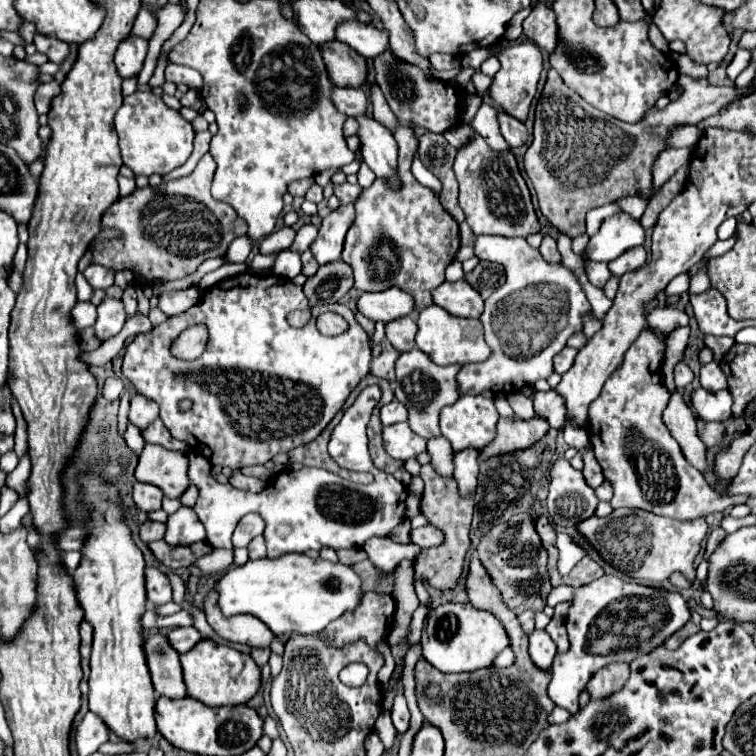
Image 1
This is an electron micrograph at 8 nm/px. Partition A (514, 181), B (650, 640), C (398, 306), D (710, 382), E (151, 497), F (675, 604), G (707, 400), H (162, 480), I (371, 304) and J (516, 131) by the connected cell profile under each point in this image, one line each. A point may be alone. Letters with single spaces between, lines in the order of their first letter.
A
B F
C I
D
E
G
H
J

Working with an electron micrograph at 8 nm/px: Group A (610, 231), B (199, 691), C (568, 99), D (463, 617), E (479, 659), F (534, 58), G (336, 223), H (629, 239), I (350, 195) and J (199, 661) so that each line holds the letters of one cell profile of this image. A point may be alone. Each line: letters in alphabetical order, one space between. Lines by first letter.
A H
B J
C
D E
F
G
I

